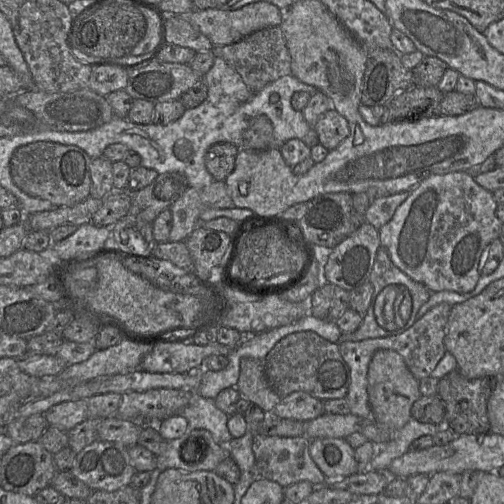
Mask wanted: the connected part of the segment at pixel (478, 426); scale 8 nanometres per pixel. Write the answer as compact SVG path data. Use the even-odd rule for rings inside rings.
M458 369L453 370L438 380L437 396L445 407L446 427L456 436L482 435L491 432L487 404L495 387L493 377L469 379Z

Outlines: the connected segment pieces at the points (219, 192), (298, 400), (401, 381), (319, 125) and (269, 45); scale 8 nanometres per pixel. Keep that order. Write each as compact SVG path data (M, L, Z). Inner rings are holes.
M214 180L202 189L188 187L169 208L172 213L169 241L185 241L198 226L200 214L204 210L233 207L234 203L224 181Z
M297 391L281 398L274 407L272 415L306 422L324 414L323 401L306 392Z
M381 349L374 353L368 368L368 400L375 423L402 429L412 418L411 408L421 397L419 381L408 369L403 357L394 350Z
M334 108L324 112L314 124L319 143L327 150L337 148L350 133L347 119L339 114Z
M280 26L258 30L232 44L214 46L213 51L215 56L220 56L236 70L252 93L282 76L292 74L291 57Z

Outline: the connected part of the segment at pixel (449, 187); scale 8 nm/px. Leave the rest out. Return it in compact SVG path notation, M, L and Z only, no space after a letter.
M465 171L431 175L410 191L391 220L379 229L380 247L387 249L396 267L431 292L471 292L481 275L478 267L483 251L500 235L503 222L496 216L497 204L492 192L480 186Z

